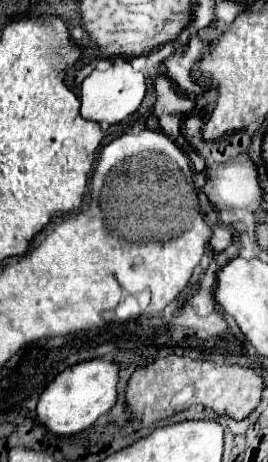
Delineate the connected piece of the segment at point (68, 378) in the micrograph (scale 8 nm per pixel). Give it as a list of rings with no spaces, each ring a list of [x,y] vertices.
[[[93,358],[65,368],[41,394],[37,404],[39,420],[55,434],[69,436],[91,426],[101,414],[109,412],[117,402],[117,382],[119,366],[103,358]]]

